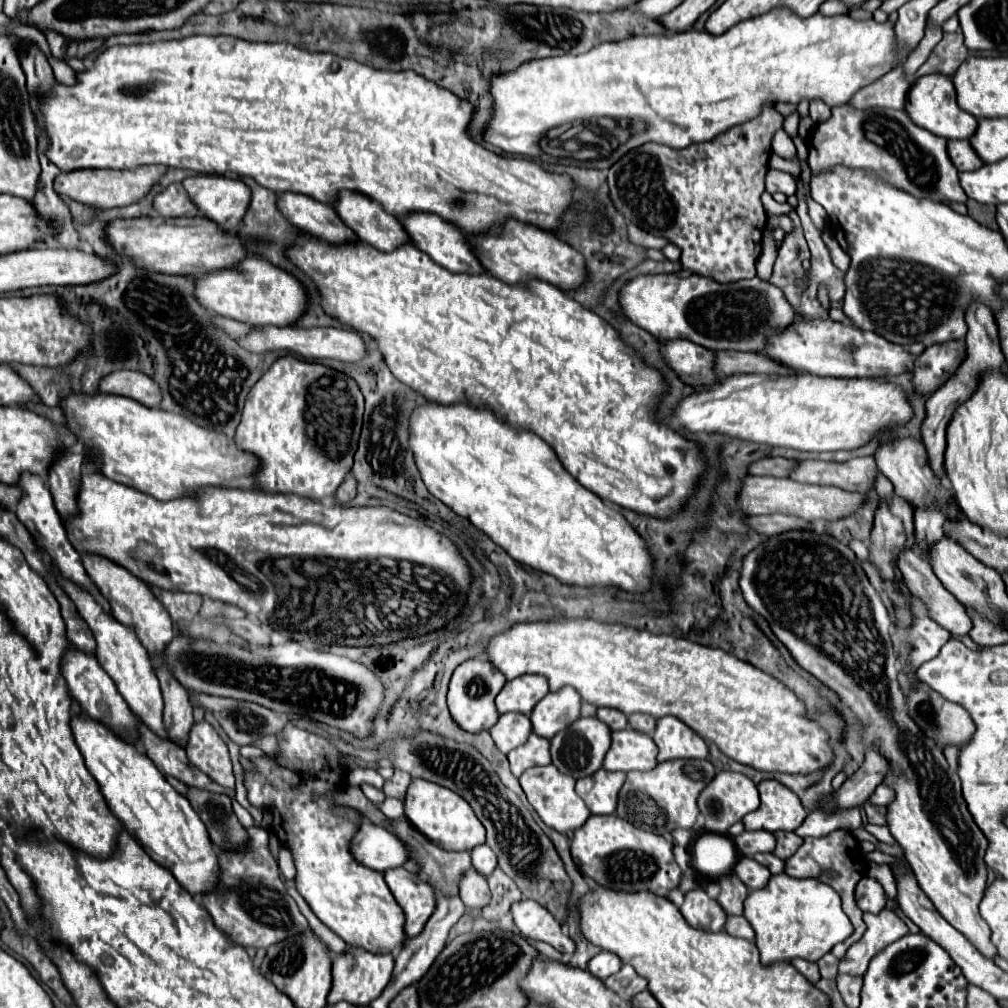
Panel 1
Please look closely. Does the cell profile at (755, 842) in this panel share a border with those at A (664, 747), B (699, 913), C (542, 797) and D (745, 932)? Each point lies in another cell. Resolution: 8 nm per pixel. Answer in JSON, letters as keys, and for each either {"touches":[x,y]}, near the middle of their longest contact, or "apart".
{"A":"apart","B":"apart","C":"apart","D":"apart"}

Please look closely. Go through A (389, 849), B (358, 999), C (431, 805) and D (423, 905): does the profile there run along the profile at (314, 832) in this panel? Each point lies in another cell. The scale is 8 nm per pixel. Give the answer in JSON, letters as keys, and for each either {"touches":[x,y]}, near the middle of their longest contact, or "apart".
{"A":{"touches":[356,859]},"B":{"touches":[371,951]},"C":"apart","D":{"touches":[396,903]}}

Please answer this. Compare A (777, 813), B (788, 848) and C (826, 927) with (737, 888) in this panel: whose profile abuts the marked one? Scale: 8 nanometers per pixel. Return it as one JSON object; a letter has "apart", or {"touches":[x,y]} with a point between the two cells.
{"A":"apart","B":"apart","C":{"touches":[744,902]}}

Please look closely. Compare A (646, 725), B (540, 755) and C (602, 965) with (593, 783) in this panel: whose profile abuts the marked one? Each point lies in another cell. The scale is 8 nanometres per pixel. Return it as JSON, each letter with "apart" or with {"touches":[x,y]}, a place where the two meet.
{"A":"apart","B":"apart","C":"apart"}

